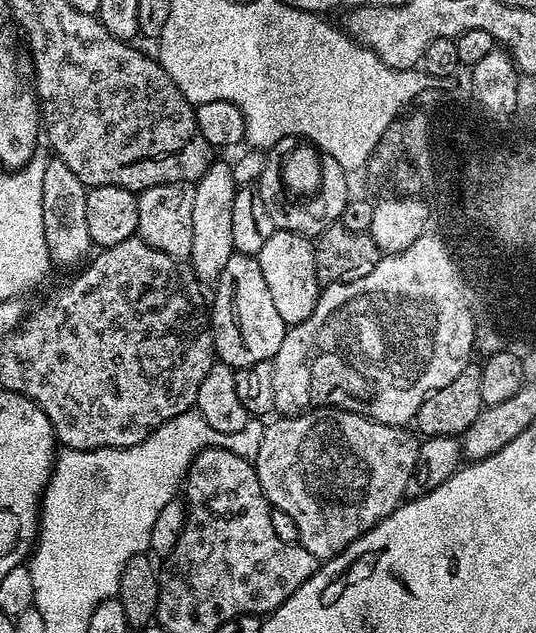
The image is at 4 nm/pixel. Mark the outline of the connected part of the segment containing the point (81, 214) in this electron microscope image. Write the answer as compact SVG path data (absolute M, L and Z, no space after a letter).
M50 158L50 161L40 168L40 174L44 178L42 191L44 242L48 242L51 265L58 267L59 264L62 268L70 268L78 263L81 265L92 252L88 234L88 202L86 201L88 189L80 182L80 178L76 178L76 174L72 174L72 170L68 170L68 166L64 166L64 162L57 158Z

